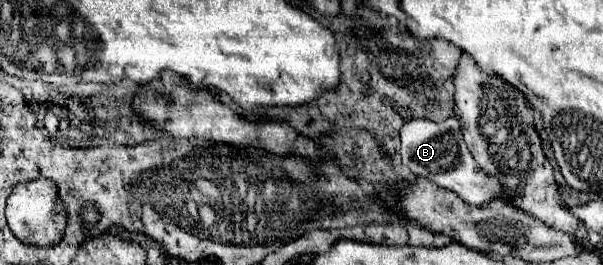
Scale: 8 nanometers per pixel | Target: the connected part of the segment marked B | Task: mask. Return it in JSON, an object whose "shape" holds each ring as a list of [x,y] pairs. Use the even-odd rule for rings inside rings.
{"shape":[[[455,115],[447,117],[441,123],[433,123],[429,119],[413,119],[405,123],[401,127],[401,157],[403,165],[409,167],[409,171],[433,181],[441,189],[457,193],[457,197],[461,197],[465,203],[483,205],[503,195],[503,189],[499,189],[499,181],[495,181],[495,177],[487,177],[479,169],[471,153],[467,153],[467,145],[463,141]]]}

